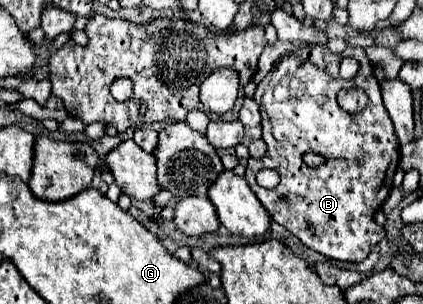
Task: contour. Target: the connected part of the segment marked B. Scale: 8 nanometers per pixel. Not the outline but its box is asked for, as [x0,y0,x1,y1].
[244,47,400,261]

